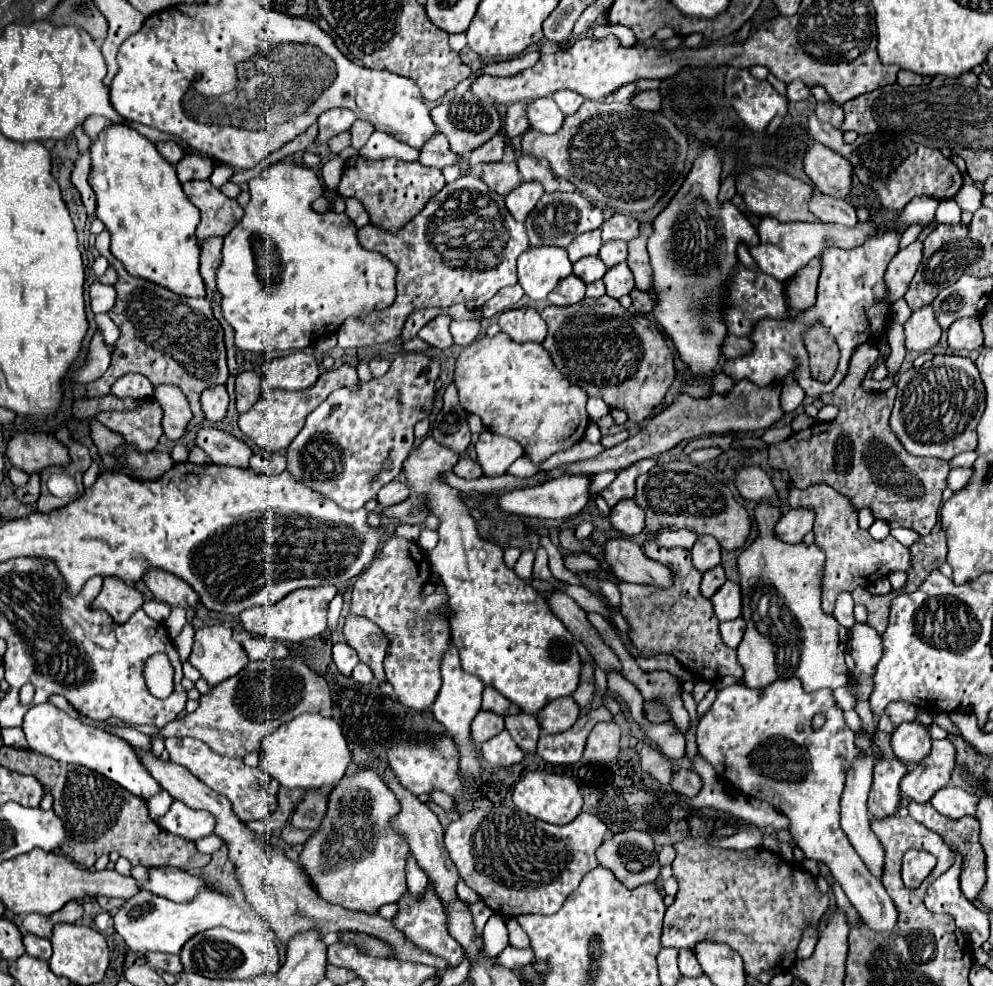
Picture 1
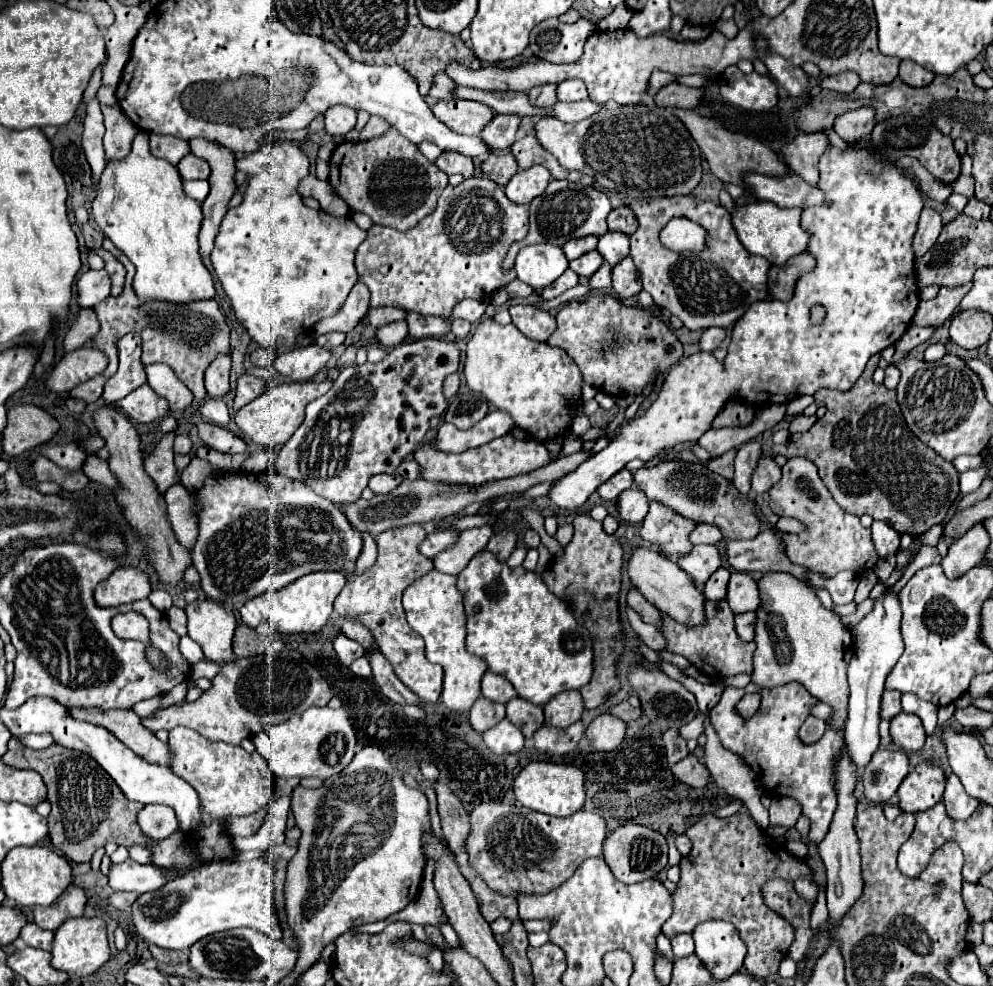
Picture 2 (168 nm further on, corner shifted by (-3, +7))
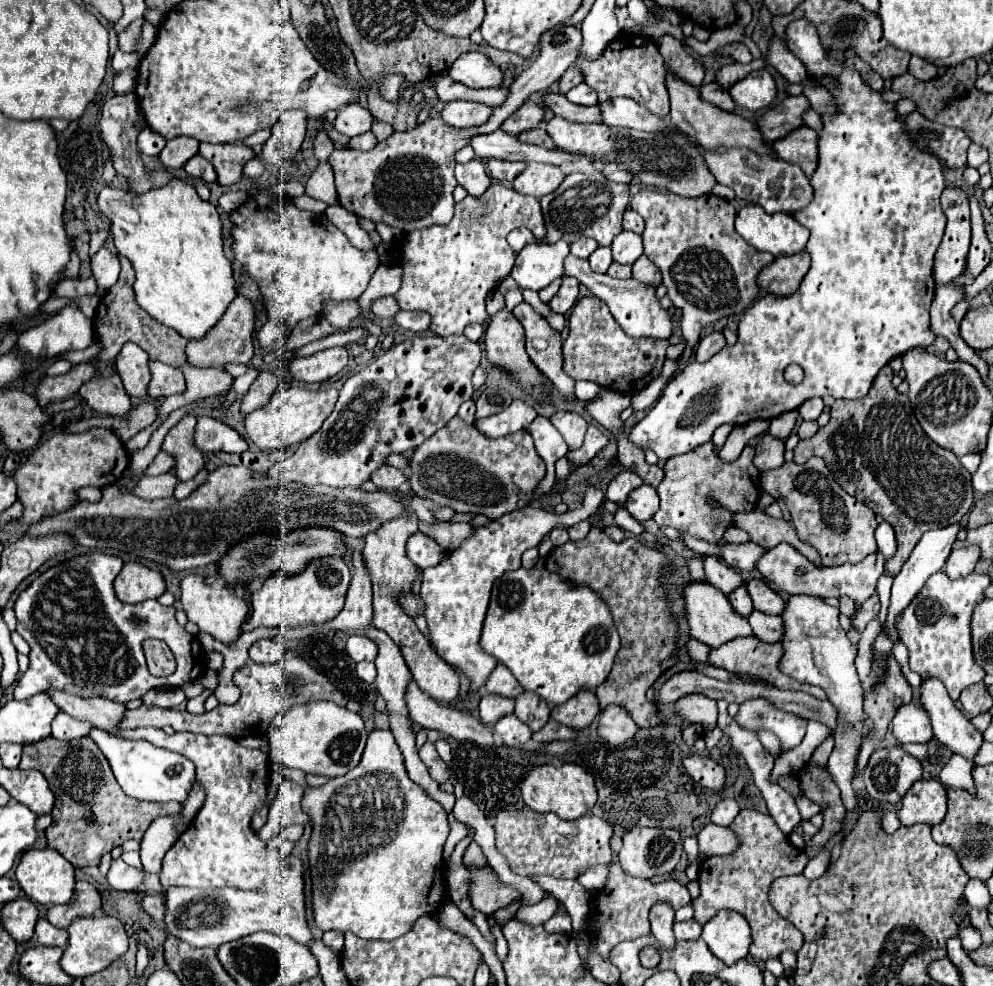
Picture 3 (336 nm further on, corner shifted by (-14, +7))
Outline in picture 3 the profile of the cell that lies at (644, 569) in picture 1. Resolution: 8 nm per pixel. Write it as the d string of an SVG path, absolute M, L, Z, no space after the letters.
M705 581L687 583L683 589L683 601L685 601L685 619L689 623L691 637L695 637L697 641L703 641L709 647L719 647L719 645L731 641L731 637L753 635L747 619L739 617L739 613L735 613L731 609L731 603L727 601L727 597Z

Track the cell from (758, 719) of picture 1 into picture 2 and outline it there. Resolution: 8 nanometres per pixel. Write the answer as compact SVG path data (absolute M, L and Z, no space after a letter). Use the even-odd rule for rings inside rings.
M750 683L744 689L726 687L720 703L710 711L712 727L716 729L722 745L736 755L740 755L756 773L758 781L764 783L764 793L770 791L772 797L792 797L800 801L802 815L810 819L810 841L820 843L828 833L832 823L832 815L836 811L836 793L834 793L834 761L840 753L844 743L842 735L828 729L824 737L814 745L804 745L798 741L798 729L804 723L806 715L810 715L810 707L816 703L810 693L798 685L788 683L776 689L760 689L758 685ZM744 693L762 693L762 705L758 713L744 721L736 711L734 705L740 701Z

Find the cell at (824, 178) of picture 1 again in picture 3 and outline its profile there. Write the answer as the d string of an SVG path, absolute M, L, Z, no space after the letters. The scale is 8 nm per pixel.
M803 125L793 131L787 139L773 143L775 155L787 163L799 165L807 177L811 177L819 163L819 133Z

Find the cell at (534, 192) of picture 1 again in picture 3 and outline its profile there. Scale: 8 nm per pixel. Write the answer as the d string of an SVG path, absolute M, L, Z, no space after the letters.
M531 163L521 175L517 175L517 179L513 181L513 189L521 195L531 195L541 199L543 195L555 191L563 179L565 173L557 165Z

